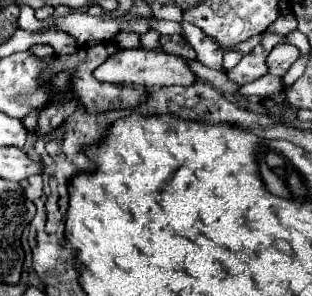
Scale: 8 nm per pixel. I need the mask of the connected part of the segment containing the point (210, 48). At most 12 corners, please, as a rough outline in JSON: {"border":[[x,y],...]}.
{"border":[[182,22],[184,38],[204,66],[226,72],[222,50],[194,24]]}

